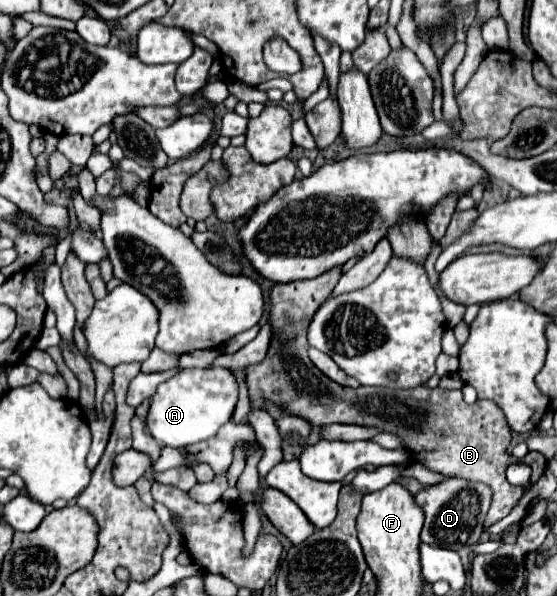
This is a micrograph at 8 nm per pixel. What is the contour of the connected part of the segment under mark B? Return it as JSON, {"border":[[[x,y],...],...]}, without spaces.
{"border":[[[334,268],[318,278],[312,280],[296,280],[290,284],[276,284],[270,292],[272,300],[272,314],[270,314],[270,324],[274,326],[274,336],[270,342],[270,350],[264,362],[250,366],[246,370],[246,384],[250,392],[250,402],[254,408],[262,406],[264,400],[272,400],[278,404],[284,404],[286,410],[290,408],[290,414],[298,414],[310,424],[320,426],[320,424],[360,424],[360,426],[378,426],[384,432],[398,434],[404,442],[404,446],[410,452],[418,452],[420,460],[434,472],[446,474],[446,476],[460,476],[460,478],[470,478],[474,482],[486,482],[492,492],[492,504],[486,516],[486,524],[496,524],[500,520],[500,514],[510,514],[514,504],[520,500],[524,494],[524,488],[512,486],[506,480],[506,468],[508,464],[518,462],[514,456],[506,454],[508,442],[510,442],[510,428],[506,424],[506,418],[502,410],[490,402],[490,400],[476,400],[474,404],[466,404],[462,398],[460,390],[442,390],[442,388],[408,388],[408,390],[392,390],[392,388],[368,388],[368,386],[358,386],[358,388],[342,388],[330,378],[326,378],[308,358],[308,340],[306,340],[306,328],[312,318],[312,314],[318,310],[318,306],[332,294],[336,282],[340,278],[340,268]]]}

